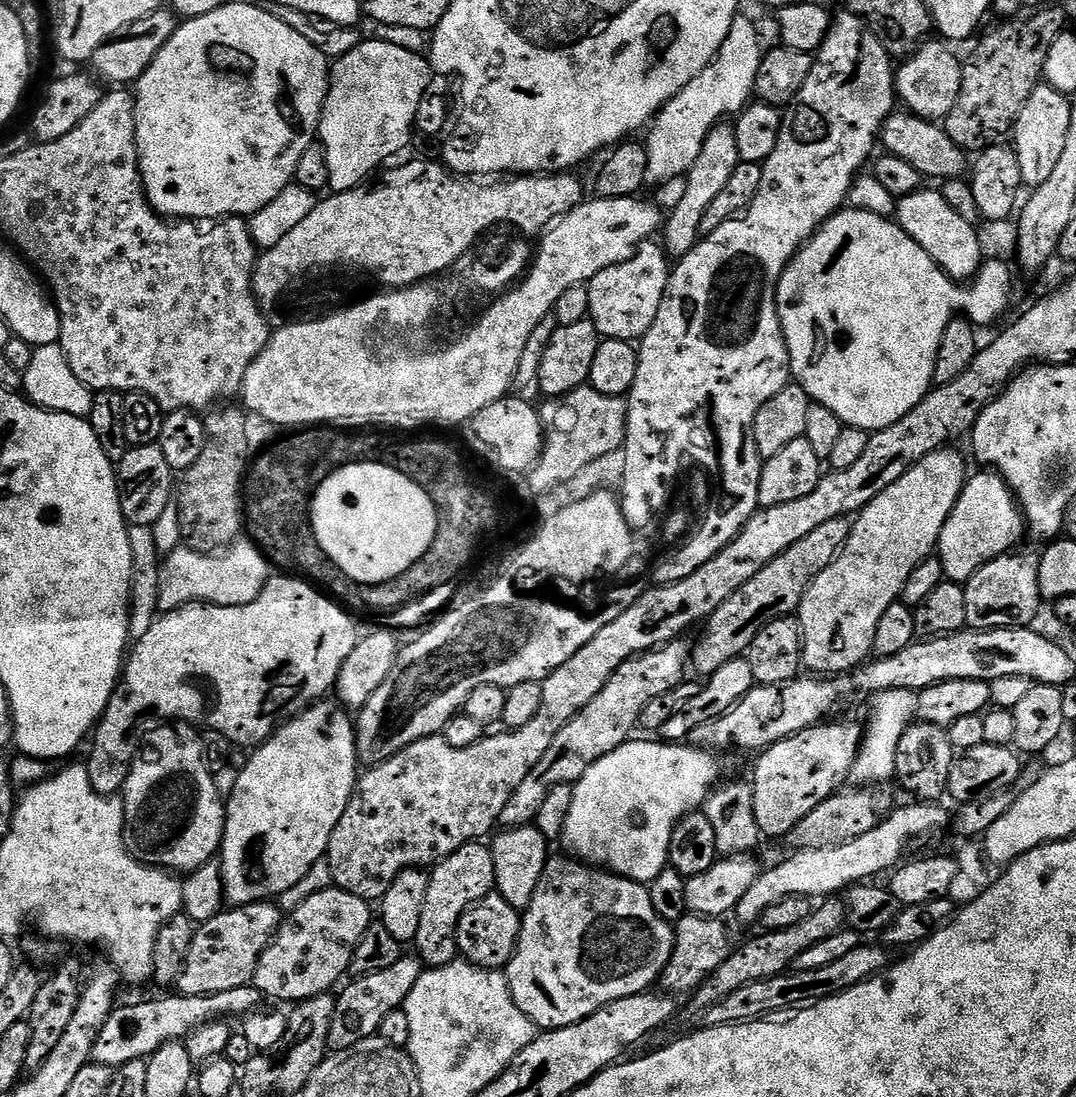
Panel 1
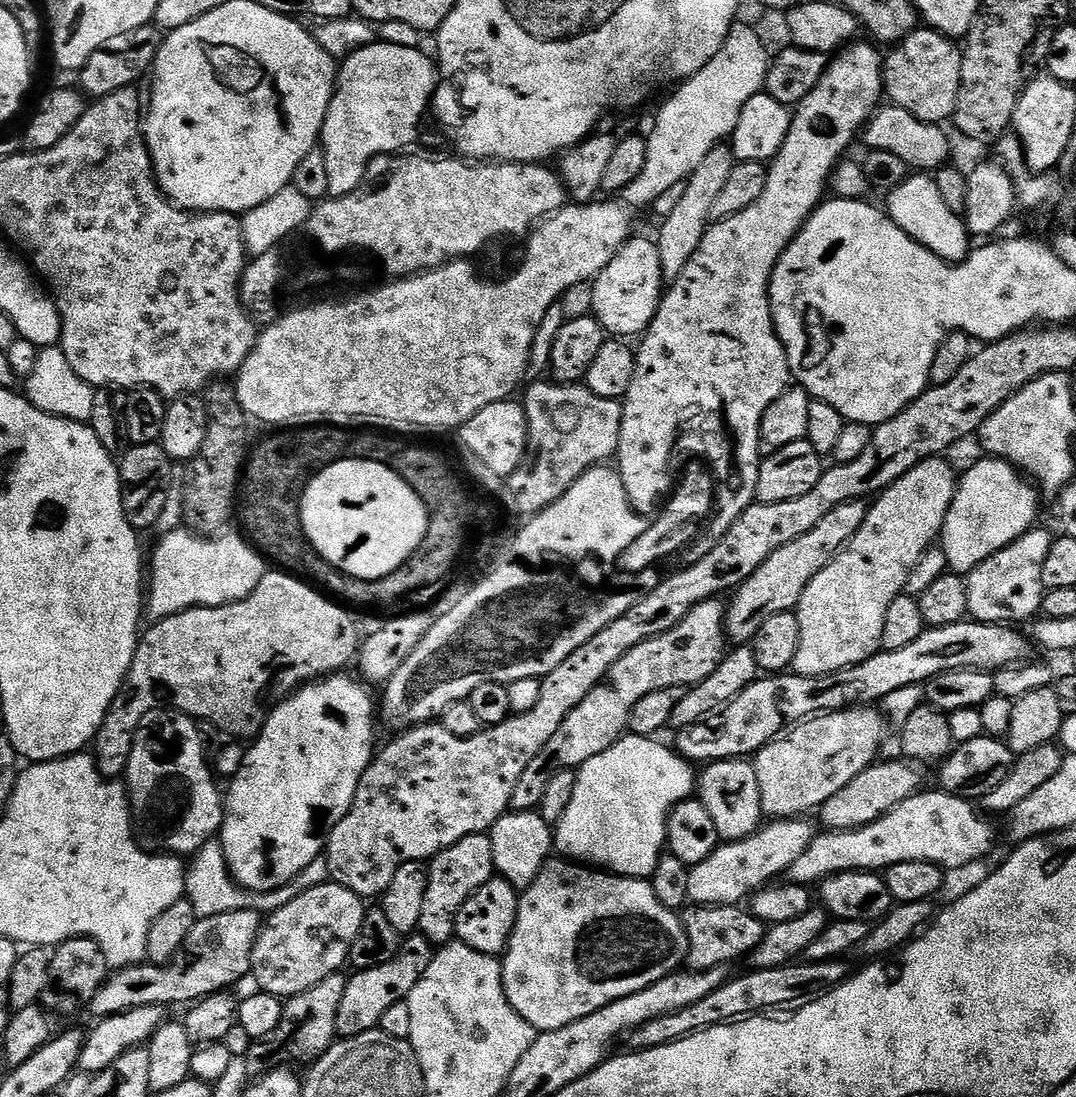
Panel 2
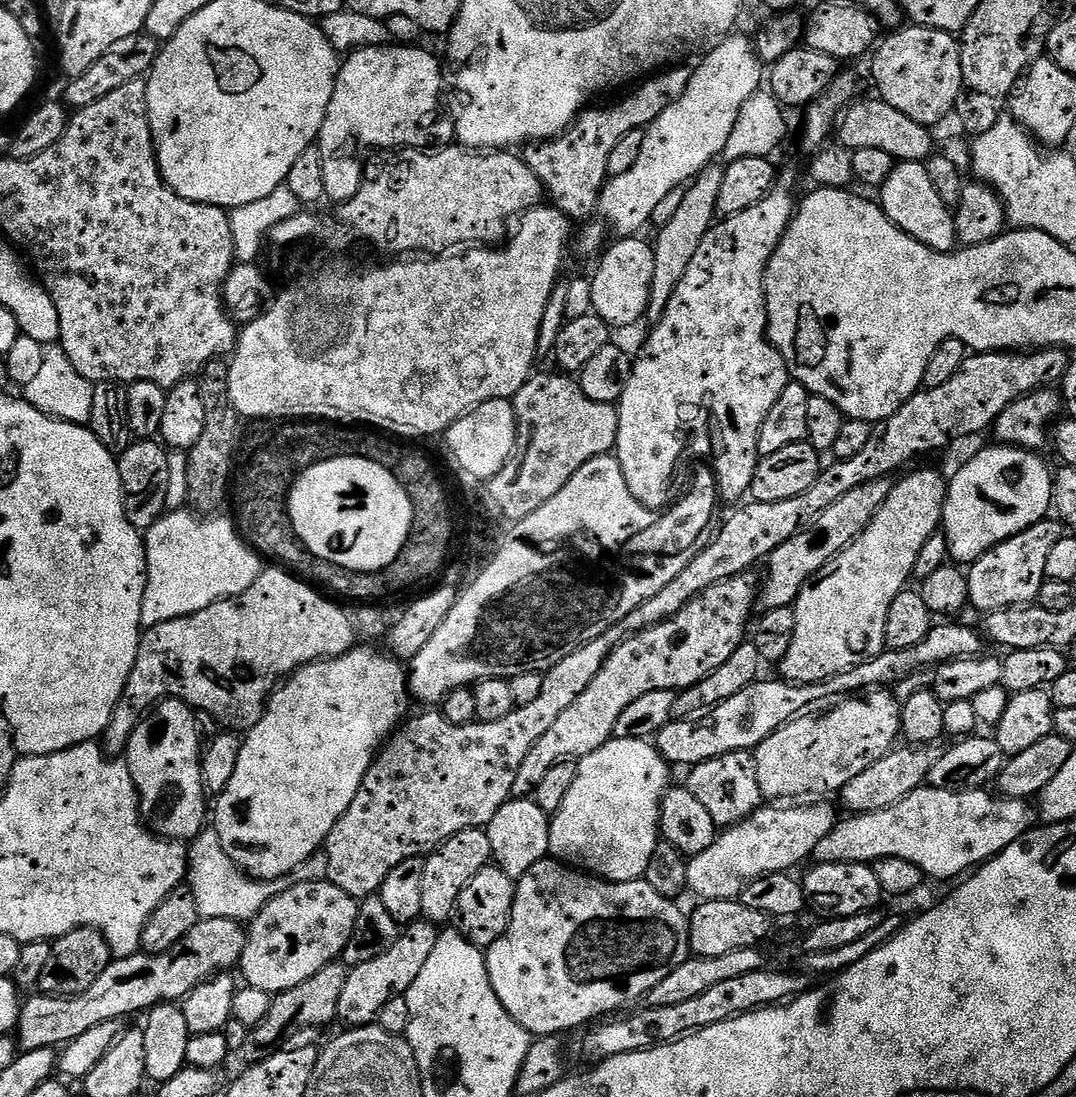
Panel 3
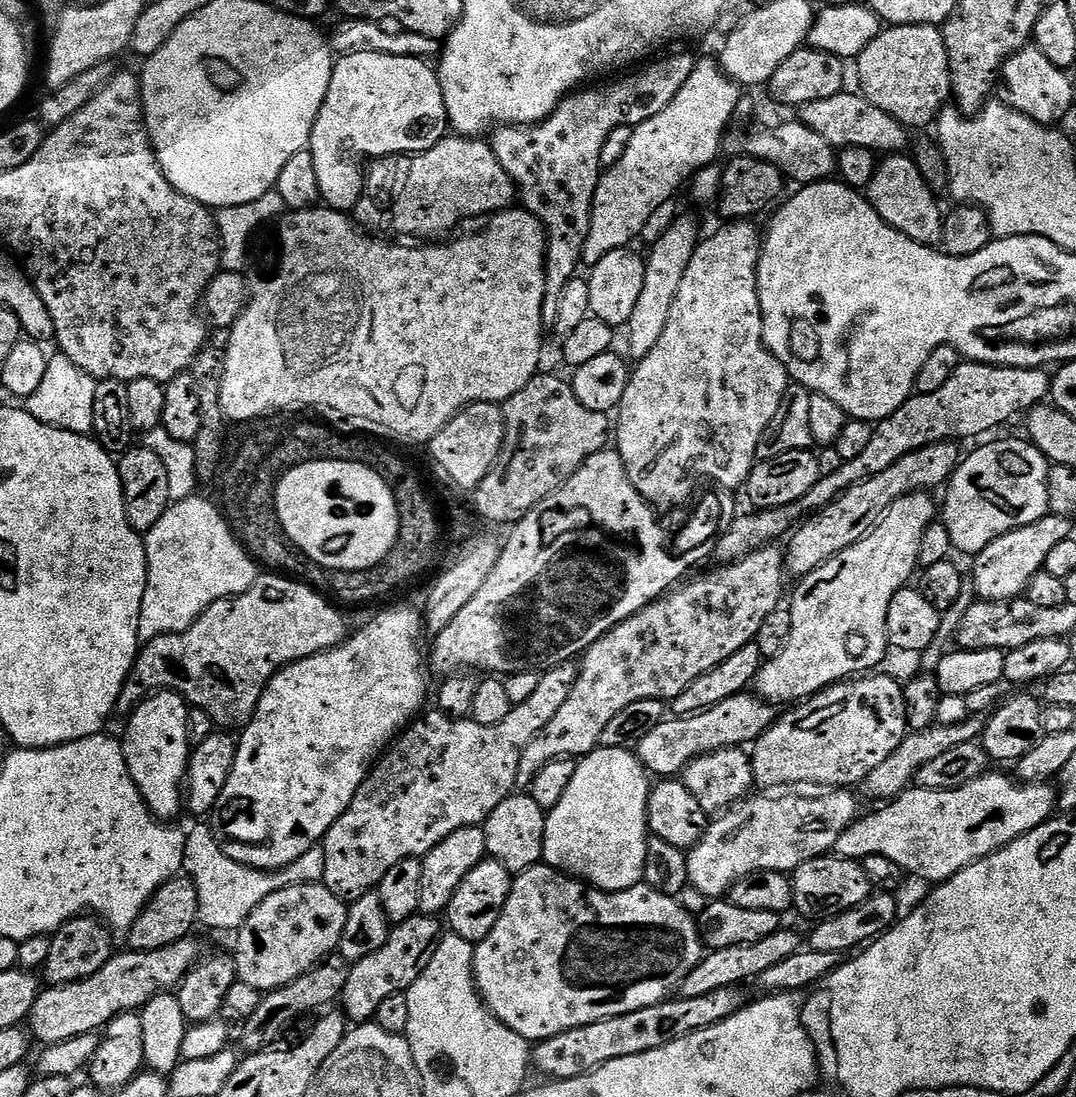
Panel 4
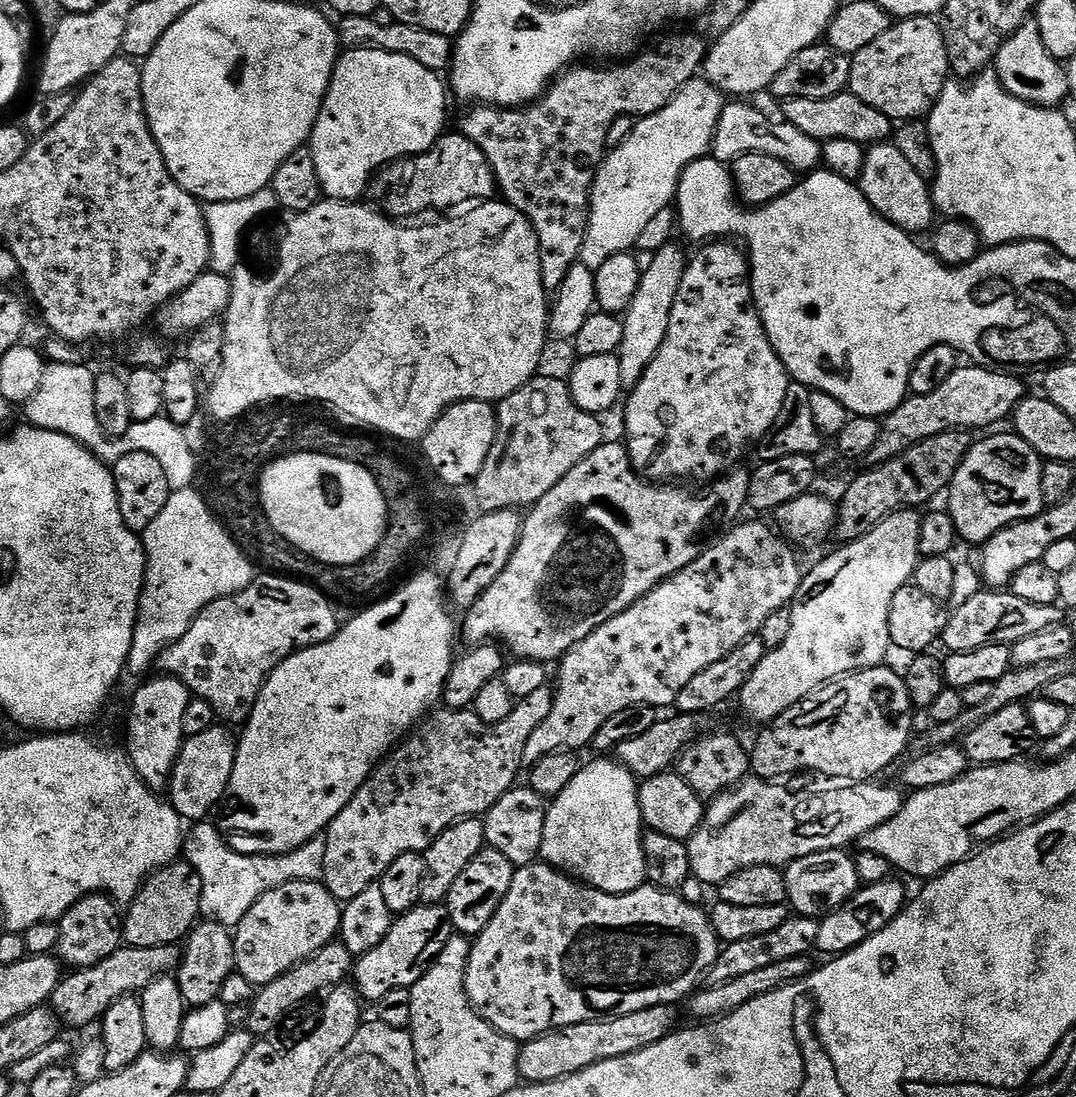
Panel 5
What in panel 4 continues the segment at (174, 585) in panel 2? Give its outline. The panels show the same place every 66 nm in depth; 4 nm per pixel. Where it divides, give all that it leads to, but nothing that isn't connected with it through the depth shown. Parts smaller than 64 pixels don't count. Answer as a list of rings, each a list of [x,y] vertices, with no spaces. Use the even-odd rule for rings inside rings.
[[[197,494],[169,503],[162,518],[158,518],[158,522],[154,522],[152,529],[144,536],[148,581],[146,594],[142,594],[142,610],[138,622],[141,641],[147,642],[189,628],[211,604],[241,596],[258,579],[257,561],[245,552],[243,544],[228,527],[223,511],[219,507],[212,508],[211,502],[203,500],[202,496]]]

